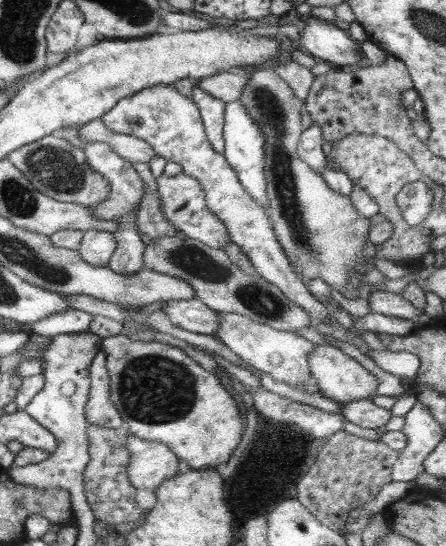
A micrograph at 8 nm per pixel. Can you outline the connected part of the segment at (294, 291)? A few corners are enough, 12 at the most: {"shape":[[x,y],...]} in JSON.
{"shape":[[149,86],[101,118],[199,182],[256,274],[314,324],[328,308],[212,148],[194,100]]}

